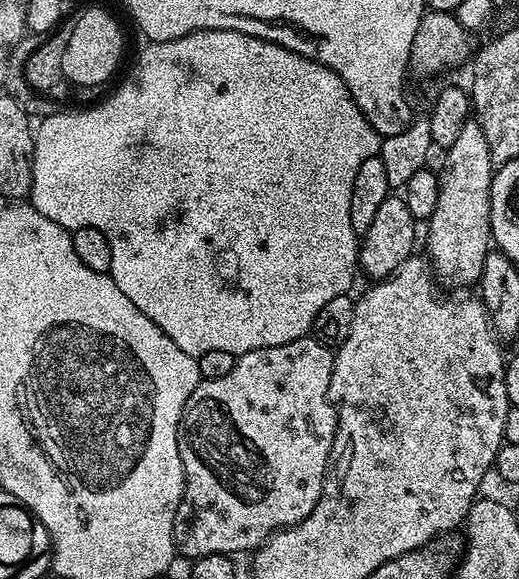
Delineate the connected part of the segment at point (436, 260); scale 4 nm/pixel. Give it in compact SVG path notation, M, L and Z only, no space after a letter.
M469 121L462 125L454 145L446 148L444 171L439 172L440 188L438 205L426 221L428 227L428 252L431 270L443 286L468 287L479 284L482 265L492 242L492 177L494 164L490 149L486 145L486 133L478 121Z

